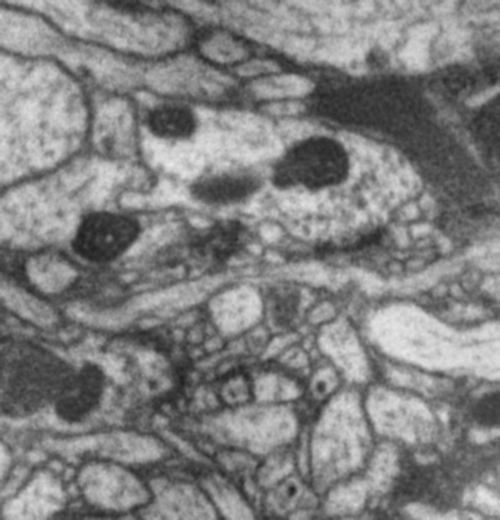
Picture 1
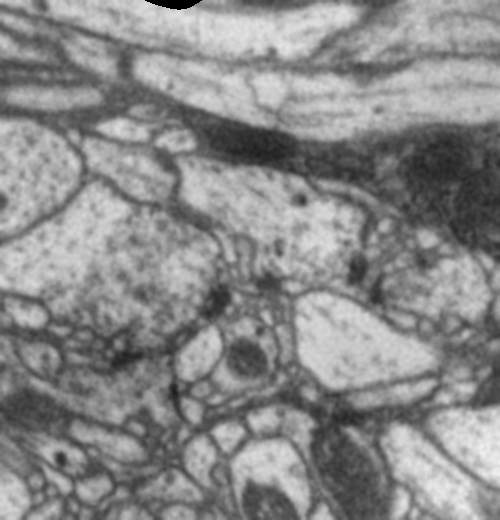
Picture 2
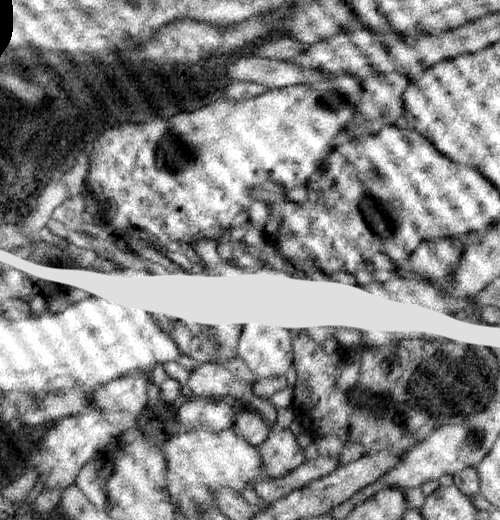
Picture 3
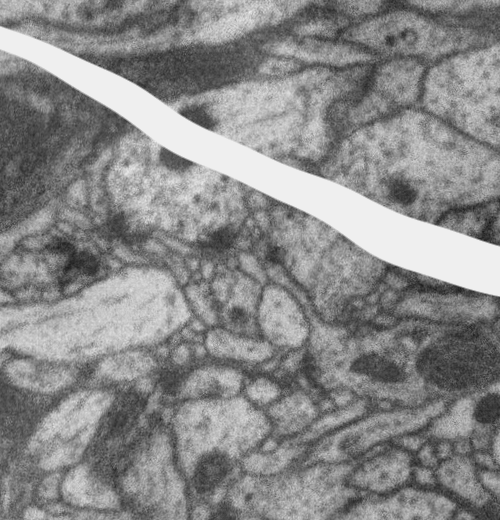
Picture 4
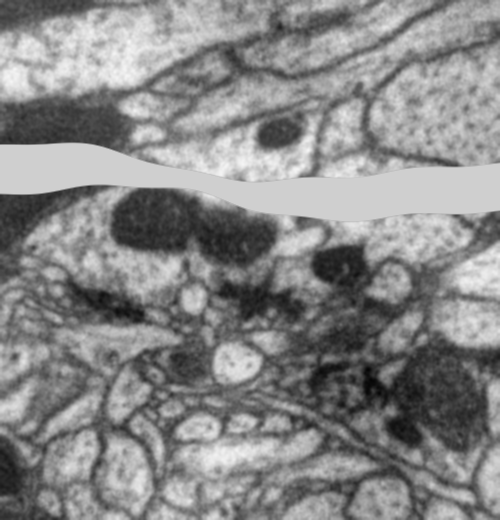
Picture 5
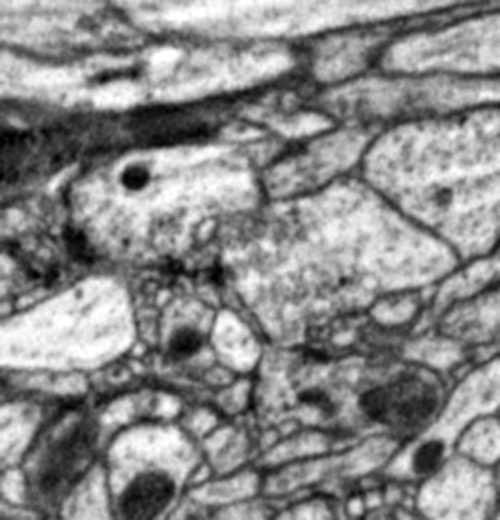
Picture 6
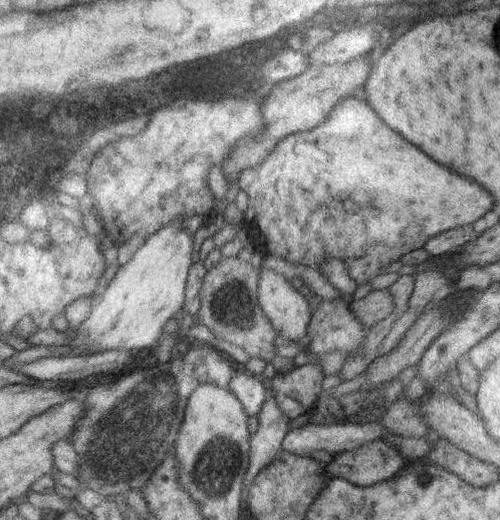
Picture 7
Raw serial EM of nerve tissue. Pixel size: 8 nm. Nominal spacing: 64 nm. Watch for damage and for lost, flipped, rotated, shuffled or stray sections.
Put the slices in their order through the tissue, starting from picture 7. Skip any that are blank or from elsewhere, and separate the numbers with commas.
7, 2, 6, 4, 3, 1, 5

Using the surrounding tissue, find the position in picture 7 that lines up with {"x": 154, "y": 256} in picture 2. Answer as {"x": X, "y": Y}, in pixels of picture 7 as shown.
{"x": 303, "y": 182}

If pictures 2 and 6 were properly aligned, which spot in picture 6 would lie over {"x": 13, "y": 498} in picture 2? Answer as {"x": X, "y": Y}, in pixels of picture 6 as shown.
{"x": 427, "y": 495}

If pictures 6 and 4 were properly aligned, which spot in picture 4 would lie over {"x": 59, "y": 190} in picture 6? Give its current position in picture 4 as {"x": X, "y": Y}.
{"x": 97, "y": 181}

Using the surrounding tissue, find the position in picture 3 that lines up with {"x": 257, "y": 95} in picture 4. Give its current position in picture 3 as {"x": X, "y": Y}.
{"x": 231, "y": 122}

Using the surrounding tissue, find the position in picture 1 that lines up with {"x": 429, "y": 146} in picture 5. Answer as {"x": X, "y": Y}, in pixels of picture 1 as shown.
{"x": 16, "y": 162}

